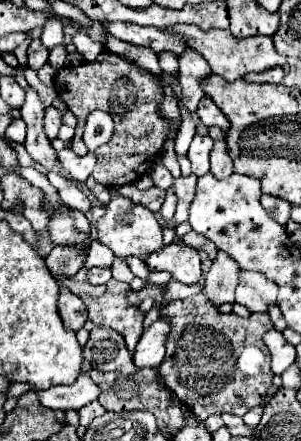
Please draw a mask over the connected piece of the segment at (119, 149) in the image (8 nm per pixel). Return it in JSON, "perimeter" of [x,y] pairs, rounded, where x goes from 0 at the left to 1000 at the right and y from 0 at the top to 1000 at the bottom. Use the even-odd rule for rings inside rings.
{"perimeter":[[[339,118],[312,141],[272,141],[259,150],[219,150],[186,163],[179,195],[193,218],[219,231],[226,249],[252,263],[252,304],[233,322],[233,340],[252,349],[286,349],[292,336],[272,322],[272,299],[286,281],[286,263],[306,249],[346,249],[359,254],[379,277],[385,295],[372,317],[352,331],[332,331],[319,349],[319,376],[312,376],[312,404],[339,422],[412,422],[432,413],[452,413],[472,395],[498,385],[512,372],[551,308],[565,304],[571,281],[538,268],[532,259],[532,236],[545,222],[538,190],[525,172],[512,172],[492,159],[472,159],[445,150],[439,141],[365,122]]]}

